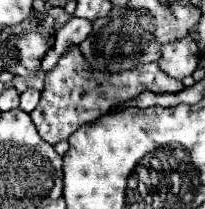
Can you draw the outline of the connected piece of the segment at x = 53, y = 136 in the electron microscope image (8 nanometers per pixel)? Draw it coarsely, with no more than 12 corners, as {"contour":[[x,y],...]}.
{"contour":[[69,46],[31,112],[57,144],[141,92],[185,86],[155,62],[101,72]]}

